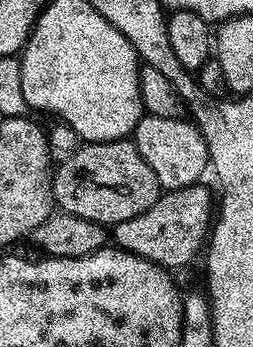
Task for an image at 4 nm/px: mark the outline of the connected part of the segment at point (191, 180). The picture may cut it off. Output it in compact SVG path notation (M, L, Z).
M145 114L135 126L131 139L139 154L143 154L143 162L155 170L155 178L162 189L179 190L196 184L210 167L209 148L192 119L159 118Z

